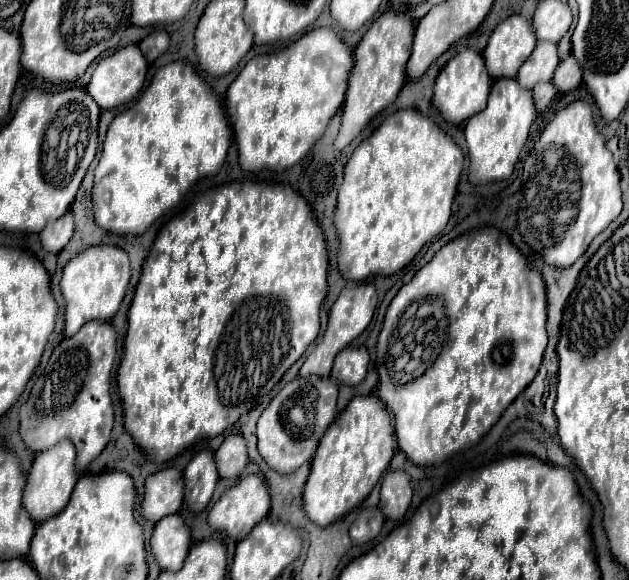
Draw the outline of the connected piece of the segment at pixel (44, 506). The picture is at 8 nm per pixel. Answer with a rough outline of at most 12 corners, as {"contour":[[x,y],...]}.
{"contour":[[73,443],[35,457],[23,507],[41,523],[65,509],[79,479]]}

